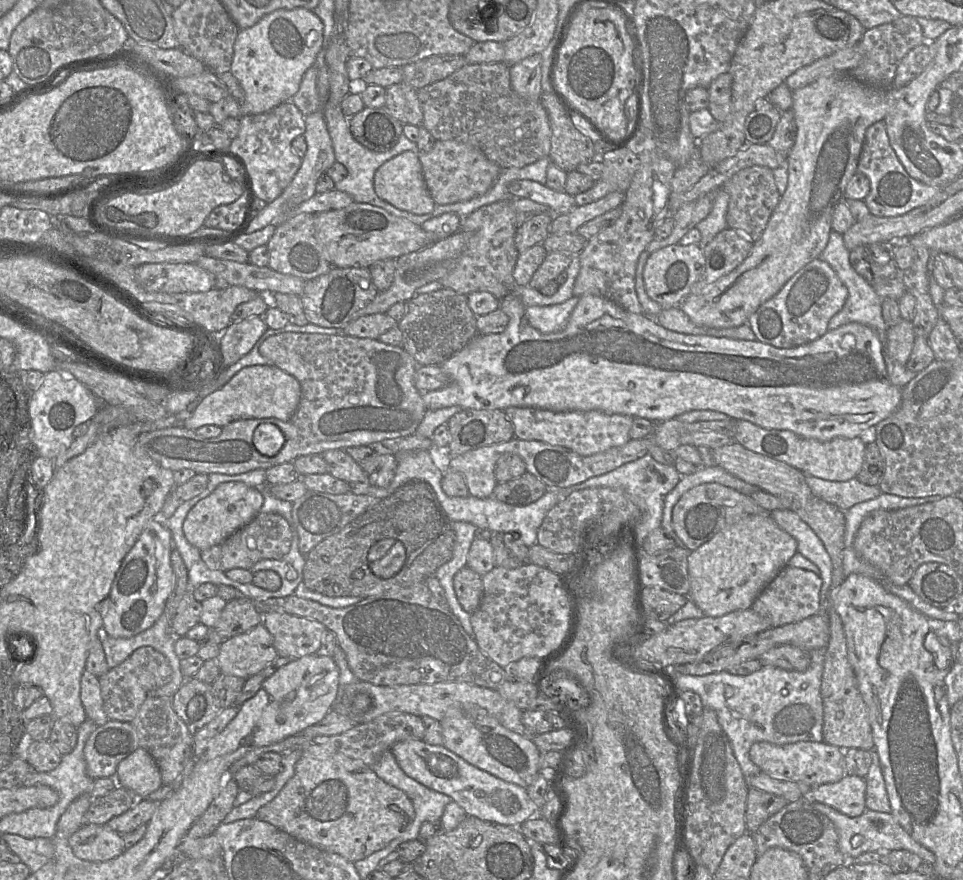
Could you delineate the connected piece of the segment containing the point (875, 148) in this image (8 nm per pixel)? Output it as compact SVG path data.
M883 120L872 124L866 130L857 171L866 175L870 180L870 192L864 199L864 202L870 214L877 217L903 215L925 205L943 188L943 186L927 185L908 174L890 145L886 125Z

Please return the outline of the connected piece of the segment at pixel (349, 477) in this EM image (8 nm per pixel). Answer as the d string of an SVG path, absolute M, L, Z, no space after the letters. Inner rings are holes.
M343 449L326 451L322 457L328 465L328 473L351 485L368 482L368 475Z

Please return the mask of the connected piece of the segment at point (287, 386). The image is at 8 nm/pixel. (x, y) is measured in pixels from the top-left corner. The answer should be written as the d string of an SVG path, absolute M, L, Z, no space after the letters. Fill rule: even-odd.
M252 365L242 368L225 385L207 395L182 426L195 431L203 425L223 427L239 419L277 418L289 420L301 399L301 385L292 375L274 365Z

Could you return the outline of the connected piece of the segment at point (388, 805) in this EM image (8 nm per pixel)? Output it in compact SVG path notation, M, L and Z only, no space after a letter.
M310 742L303 748L293 777L279 794L256 814L260 821L272 824L295 839L339 854L352 863L367 858L398 838L411 825L414 817L413 803L405 792L380 779L362 761L318 742Z

